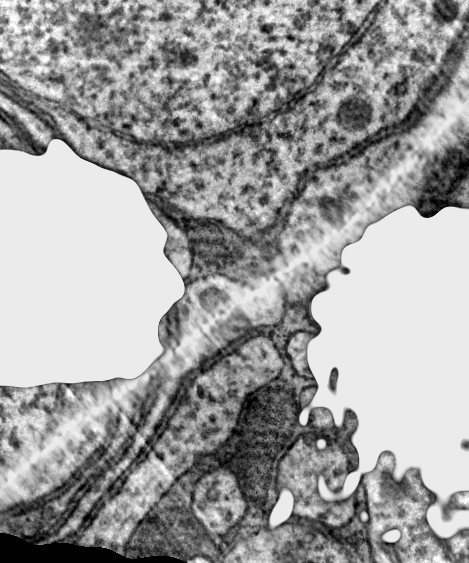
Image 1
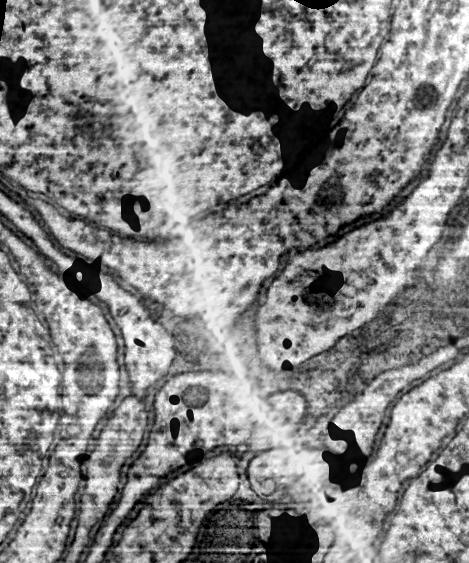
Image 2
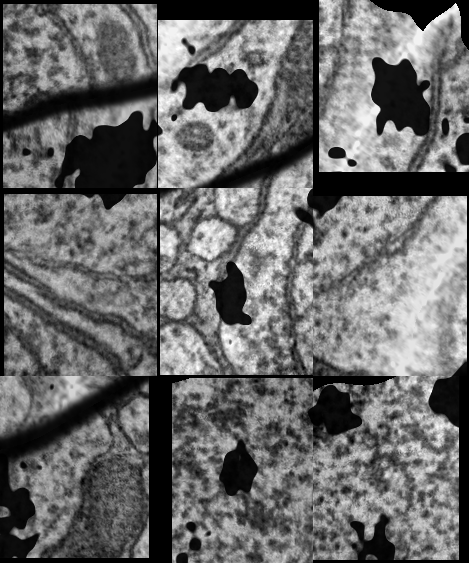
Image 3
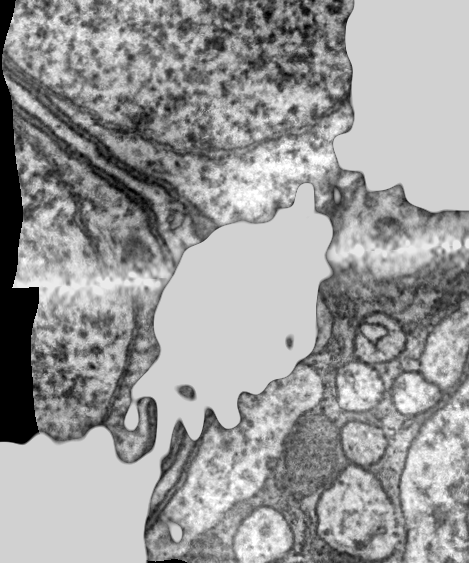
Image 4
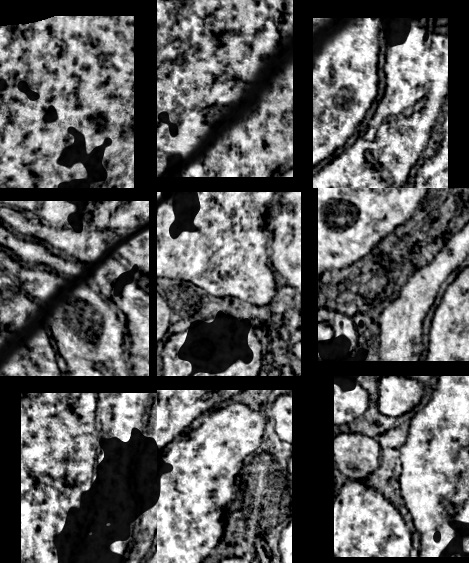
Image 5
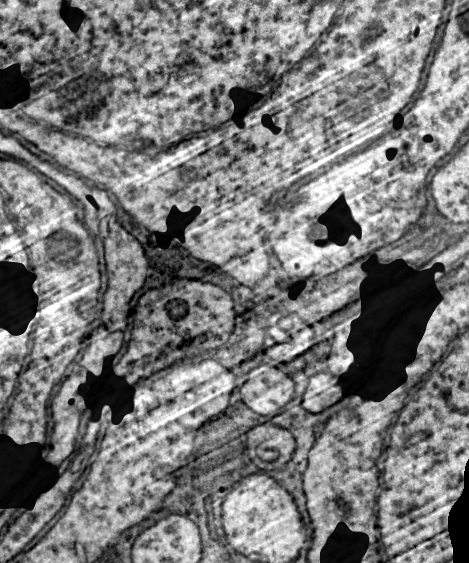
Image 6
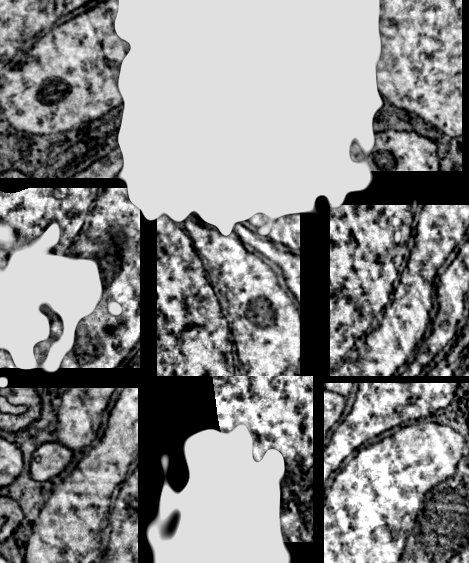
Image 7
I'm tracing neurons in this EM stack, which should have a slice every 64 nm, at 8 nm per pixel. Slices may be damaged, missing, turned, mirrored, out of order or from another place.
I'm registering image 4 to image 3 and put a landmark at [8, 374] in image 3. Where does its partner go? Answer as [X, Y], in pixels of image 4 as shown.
[45, 211]

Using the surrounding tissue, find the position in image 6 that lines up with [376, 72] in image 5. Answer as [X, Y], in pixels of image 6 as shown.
[419, 72]

